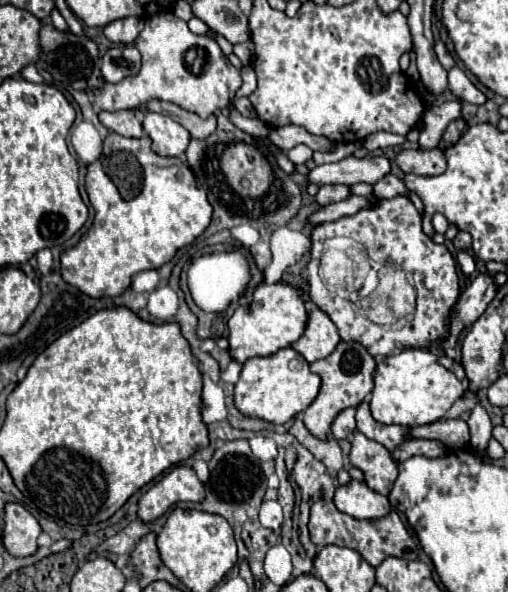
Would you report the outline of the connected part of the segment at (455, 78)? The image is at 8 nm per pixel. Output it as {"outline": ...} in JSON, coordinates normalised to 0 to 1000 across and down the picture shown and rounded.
{"outline":[[[892,113],[884,120],[884,154],[900,164],[900,167],[915,167],[931,177],[951,177],[959,171],[959,164],[927,140],[927,133],[904,117],[904,113]]]}

